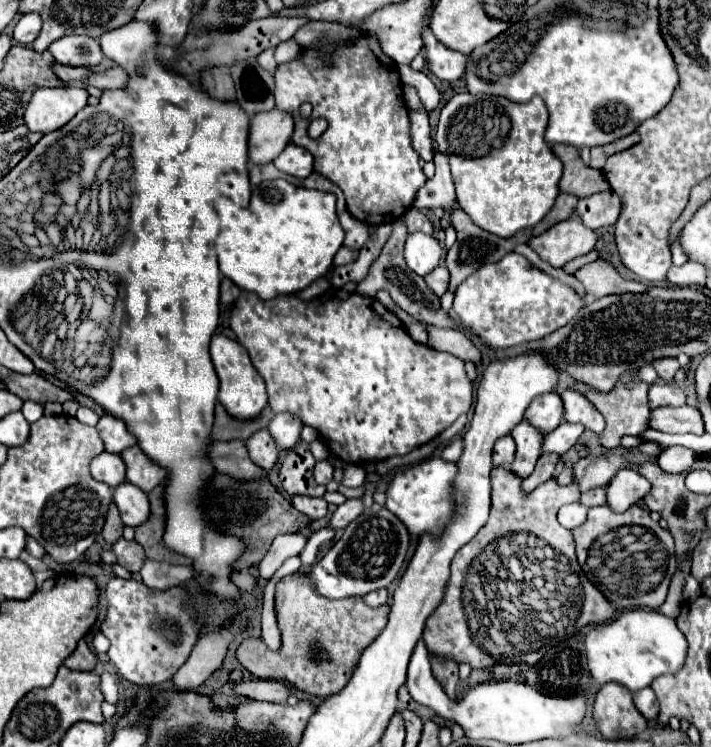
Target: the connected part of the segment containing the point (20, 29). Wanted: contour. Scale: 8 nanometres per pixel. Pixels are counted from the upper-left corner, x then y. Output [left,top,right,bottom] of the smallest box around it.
[13,13,41,45]

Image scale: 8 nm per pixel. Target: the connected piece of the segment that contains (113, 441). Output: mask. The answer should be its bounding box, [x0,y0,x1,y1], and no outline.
[97,415,137,453]

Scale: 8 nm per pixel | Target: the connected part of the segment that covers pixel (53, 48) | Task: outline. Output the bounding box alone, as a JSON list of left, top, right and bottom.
[49,35,103,67]

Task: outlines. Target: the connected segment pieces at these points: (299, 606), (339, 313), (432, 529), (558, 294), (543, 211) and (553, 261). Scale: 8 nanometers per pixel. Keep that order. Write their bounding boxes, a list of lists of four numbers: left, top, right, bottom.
[[237,572,389,697],[229,289,473,465],[385,457,457,537],[453,253,587,349],[435,93,563,237],[529,215,597,267]]

